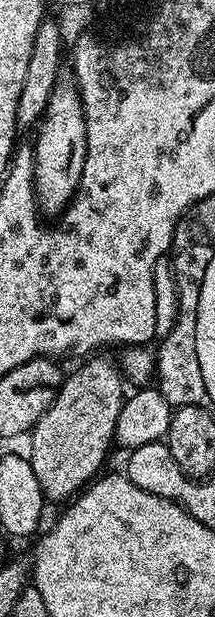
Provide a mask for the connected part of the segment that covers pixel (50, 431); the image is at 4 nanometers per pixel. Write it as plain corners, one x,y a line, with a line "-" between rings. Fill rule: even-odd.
98,357
87,358
90,359
87,363
80,364
71,375
69,372
63,378
62,388
58,390
57,397
44,413
44,417
36,421
33,431
28,435
28,440
30,439
28,458
32,465
32,473
36,473
36,481
40,481
40,489
50,501
73,500
103,470
102,462
105,461
110,447
112,448
117,418
124,402
124,392
122,393
124,376
115,360
113,363
110,359
94,358

